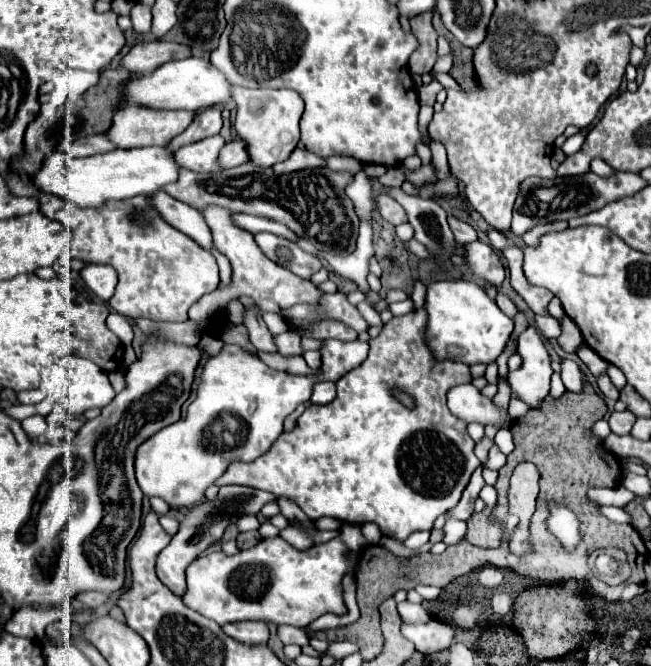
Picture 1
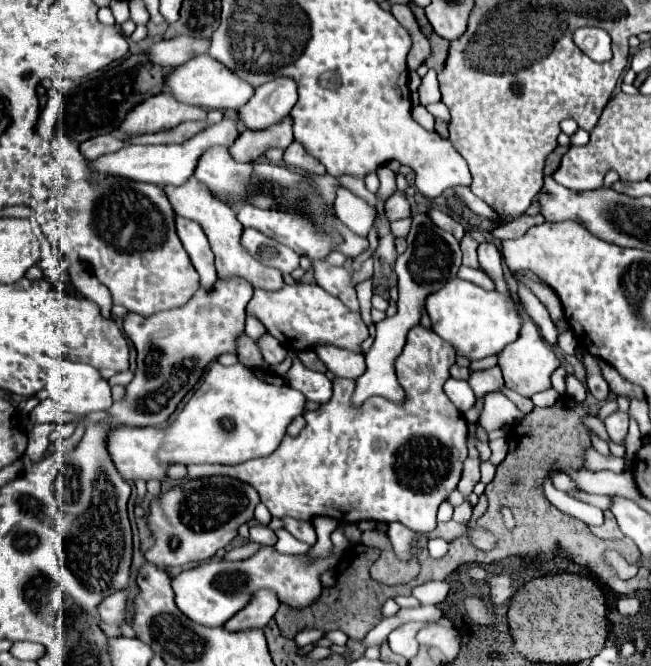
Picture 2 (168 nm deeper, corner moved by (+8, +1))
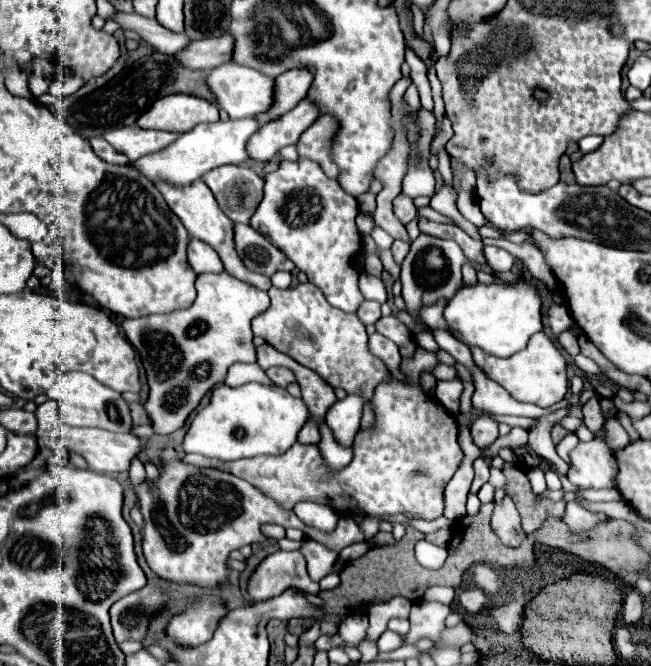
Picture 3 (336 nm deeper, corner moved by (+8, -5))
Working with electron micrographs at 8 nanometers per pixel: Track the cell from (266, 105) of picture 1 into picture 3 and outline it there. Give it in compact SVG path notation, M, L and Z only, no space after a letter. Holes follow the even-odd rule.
M289 70L277 76L273 90L273 108L255 116L258 124L262 126L295 108L295 104L299 104L307 96L311 80L313 76L309 70Z

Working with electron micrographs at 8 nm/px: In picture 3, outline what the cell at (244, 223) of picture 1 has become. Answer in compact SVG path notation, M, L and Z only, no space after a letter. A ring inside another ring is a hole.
M283 160L279 170L265 176L265 196L249 224L285 252L307 274L309 282L321 288L331 306L343 312L357 312L363 302L357 286L359 272L351 266L361 252L361 234L355 226L357 214L357 200L337 180L327 178L317 164L311 160Z

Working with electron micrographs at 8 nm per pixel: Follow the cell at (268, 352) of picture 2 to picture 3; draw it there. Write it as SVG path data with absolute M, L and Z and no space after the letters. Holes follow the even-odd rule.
M279 366L269 368L269 370L267 370L267 376L269 376L277 386L281 386L281 388L285 388L289 382L295 382L295 376L293 376L293 372L291 372L289 368L279 368Z

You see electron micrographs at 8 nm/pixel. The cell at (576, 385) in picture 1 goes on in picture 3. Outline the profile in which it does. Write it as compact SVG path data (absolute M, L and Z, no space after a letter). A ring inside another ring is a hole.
M593 396L593 398L589 398L583 406L581 406L581 412L583 412L583 420L585 420L585 426L593 432L593 434L597 434L597 432L601 432L601 428L603 428L603 422L605 422L605 418L603 418L603 414L601 414L601 408L599 408L599 400Z

